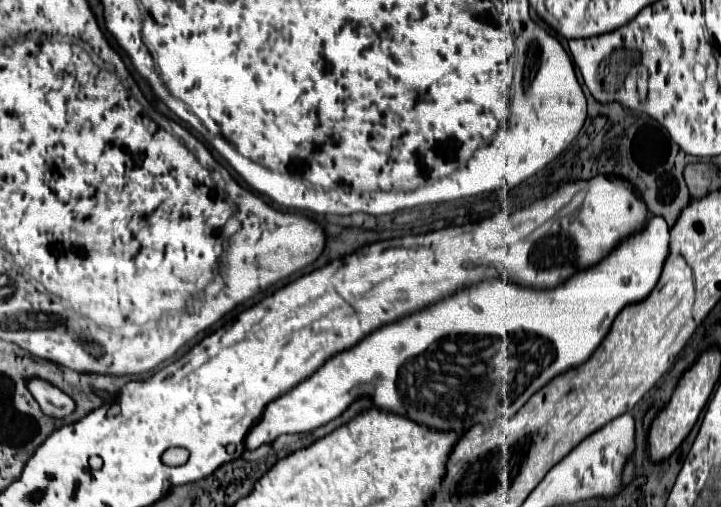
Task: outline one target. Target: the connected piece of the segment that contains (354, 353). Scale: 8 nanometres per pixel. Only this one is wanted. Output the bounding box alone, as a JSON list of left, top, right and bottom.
[245,217,669,449]

